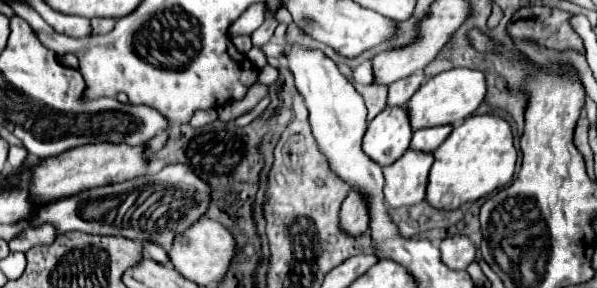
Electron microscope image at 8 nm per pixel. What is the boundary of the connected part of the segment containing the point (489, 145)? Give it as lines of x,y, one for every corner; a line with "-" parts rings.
493,113
471,115
453,129
439,149
433,151
433,157
435,163
429,173
425,197
427,203
439,209
457,209
465,201
477,201
479,197
505,187
513,179
517,151
513,145
511,125

